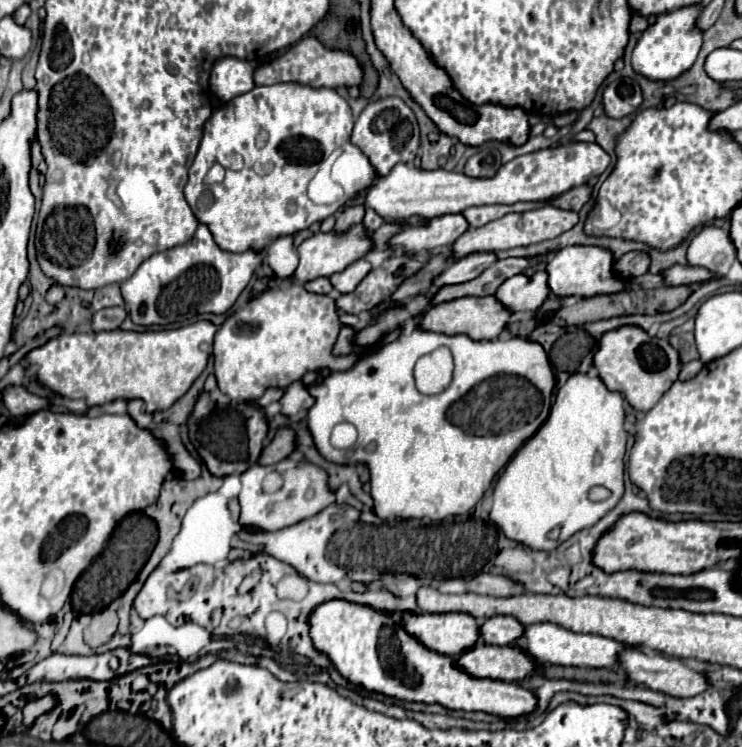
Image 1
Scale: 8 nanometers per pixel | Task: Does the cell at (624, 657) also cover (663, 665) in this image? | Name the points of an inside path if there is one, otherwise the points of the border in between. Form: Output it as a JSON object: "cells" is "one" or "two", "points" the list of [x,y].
{"cells":"one","points":[[643,659]]}

